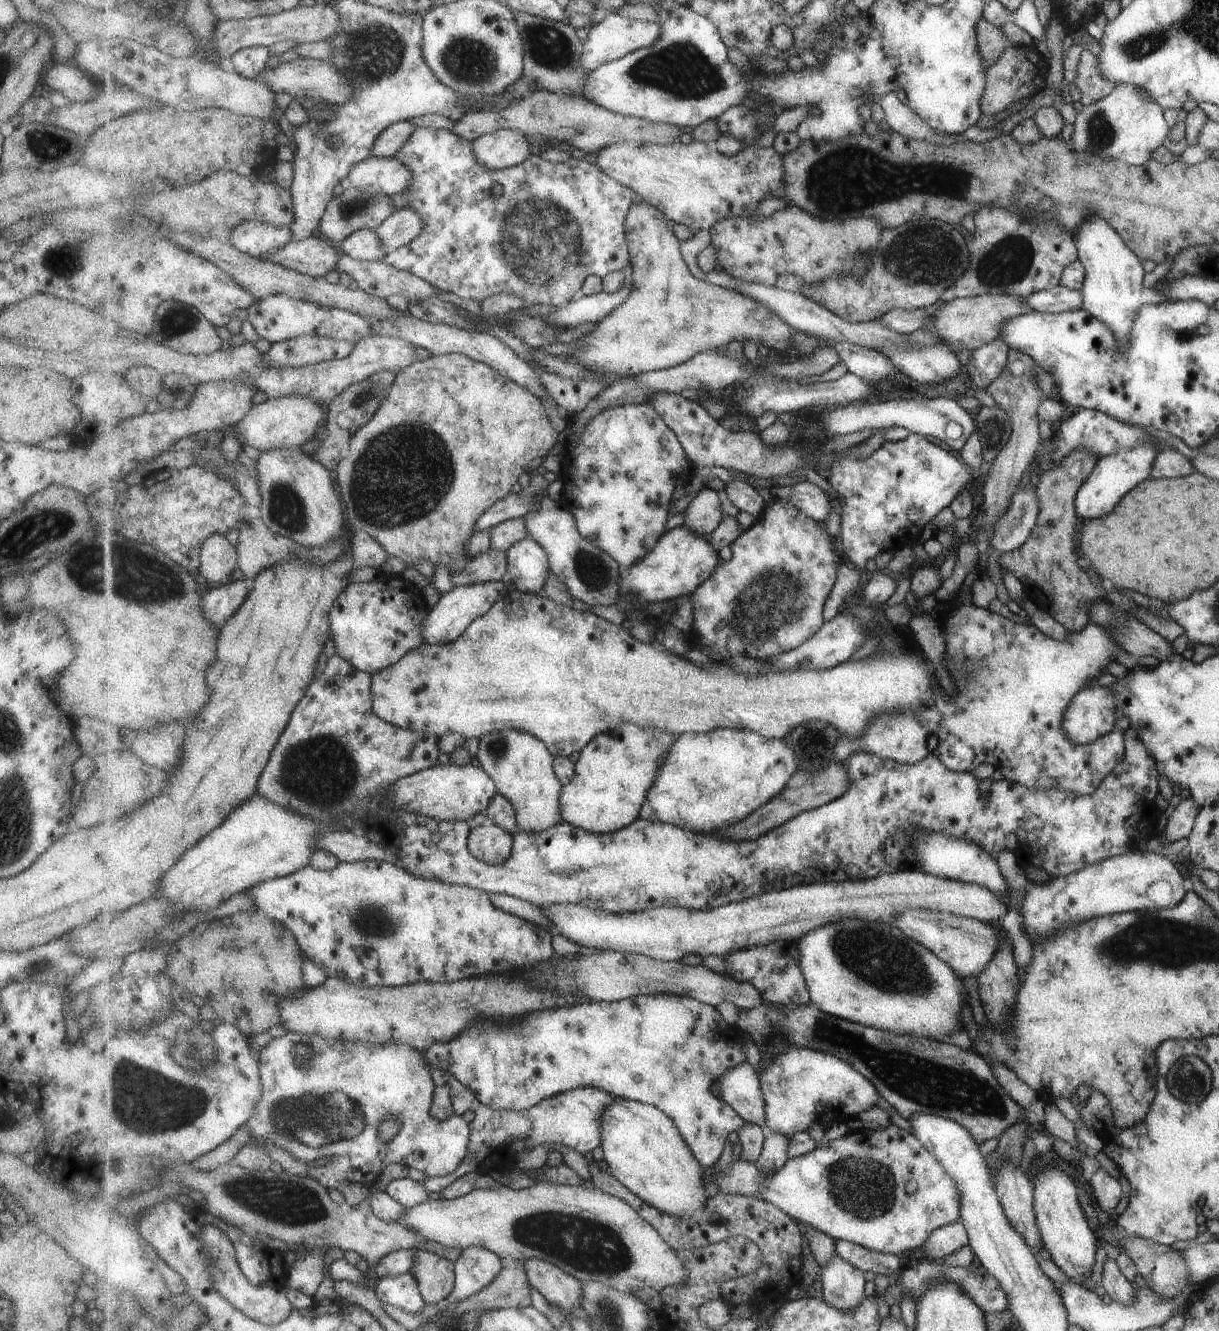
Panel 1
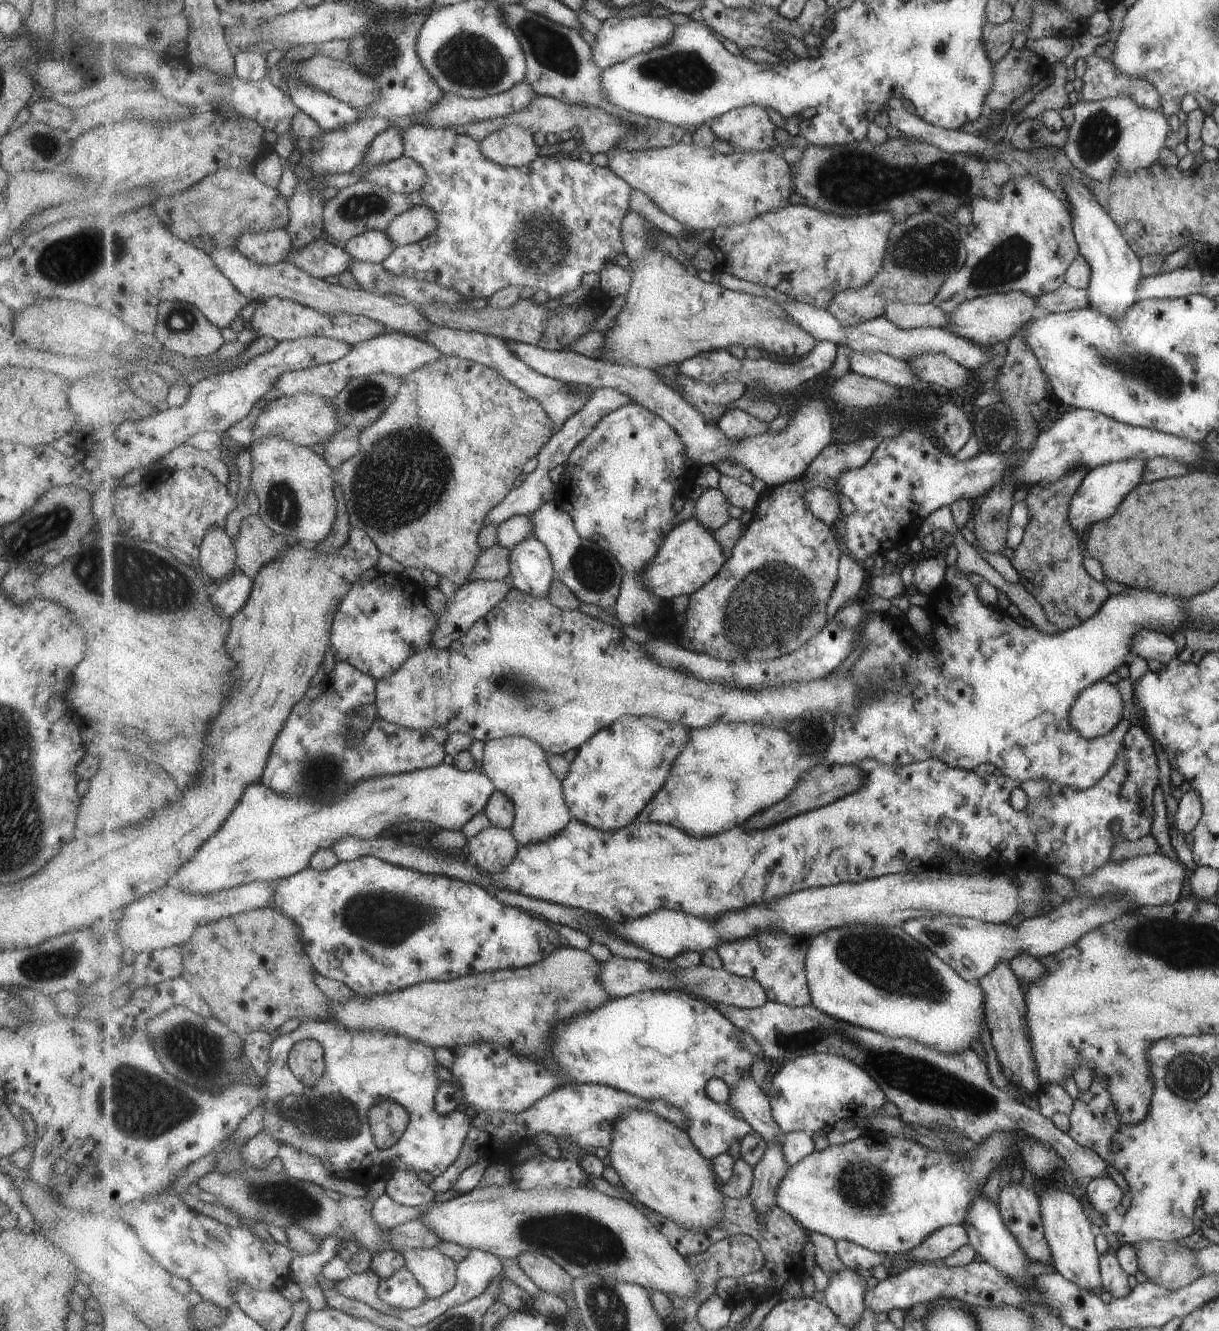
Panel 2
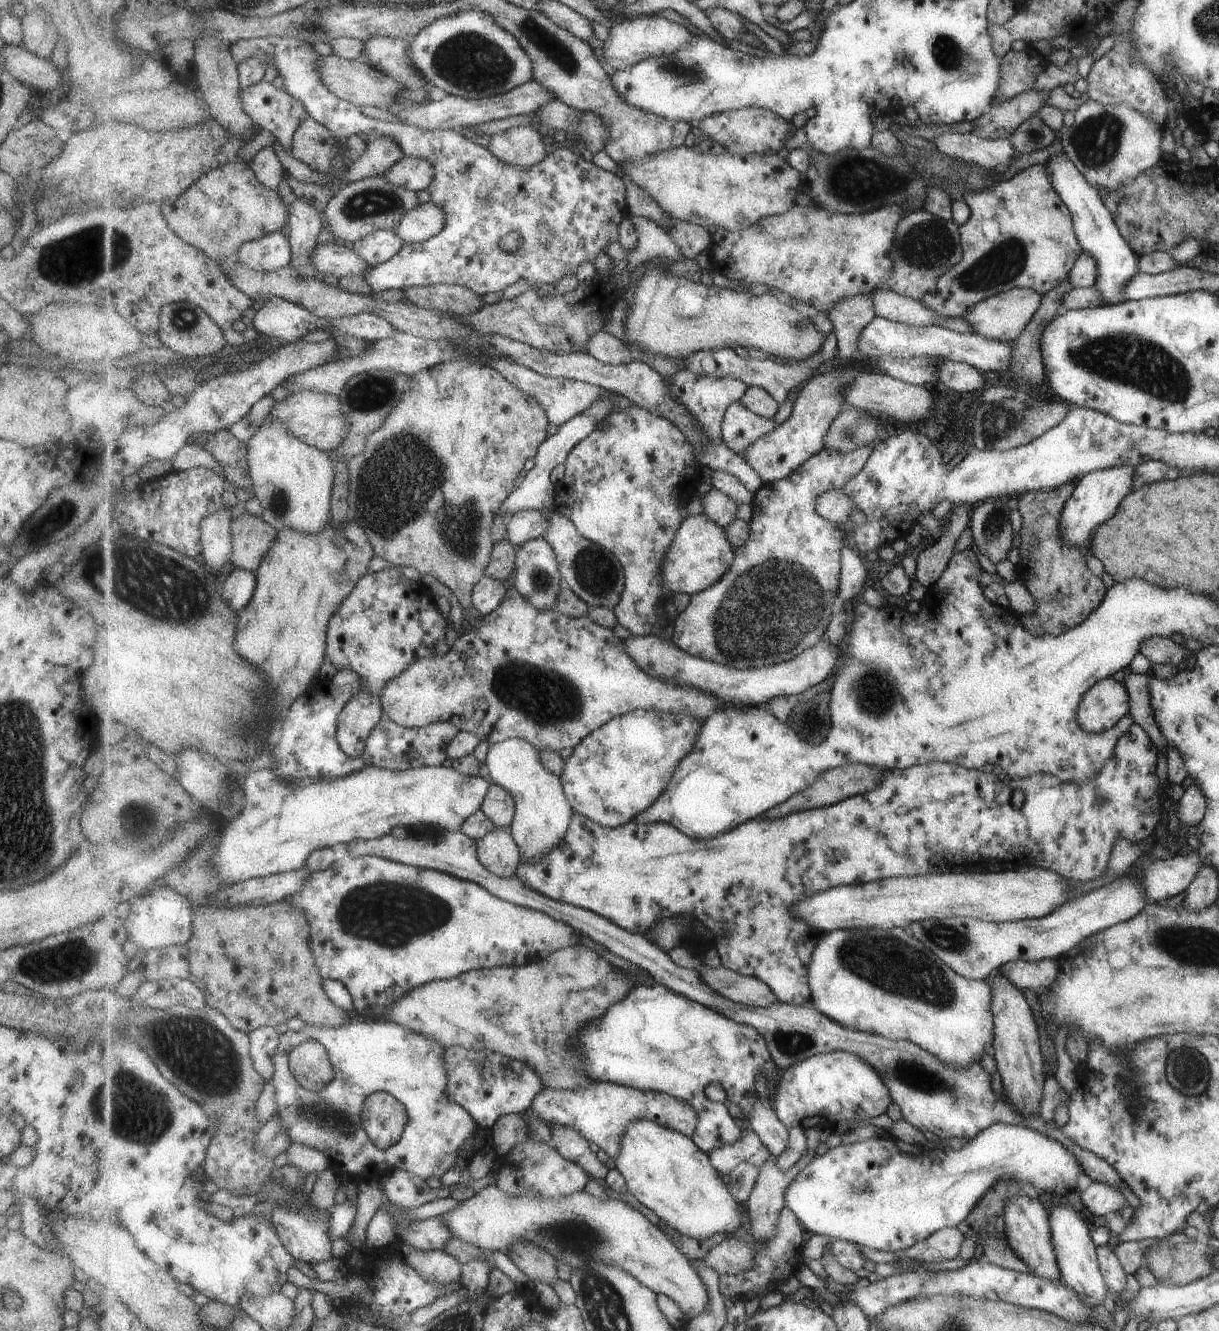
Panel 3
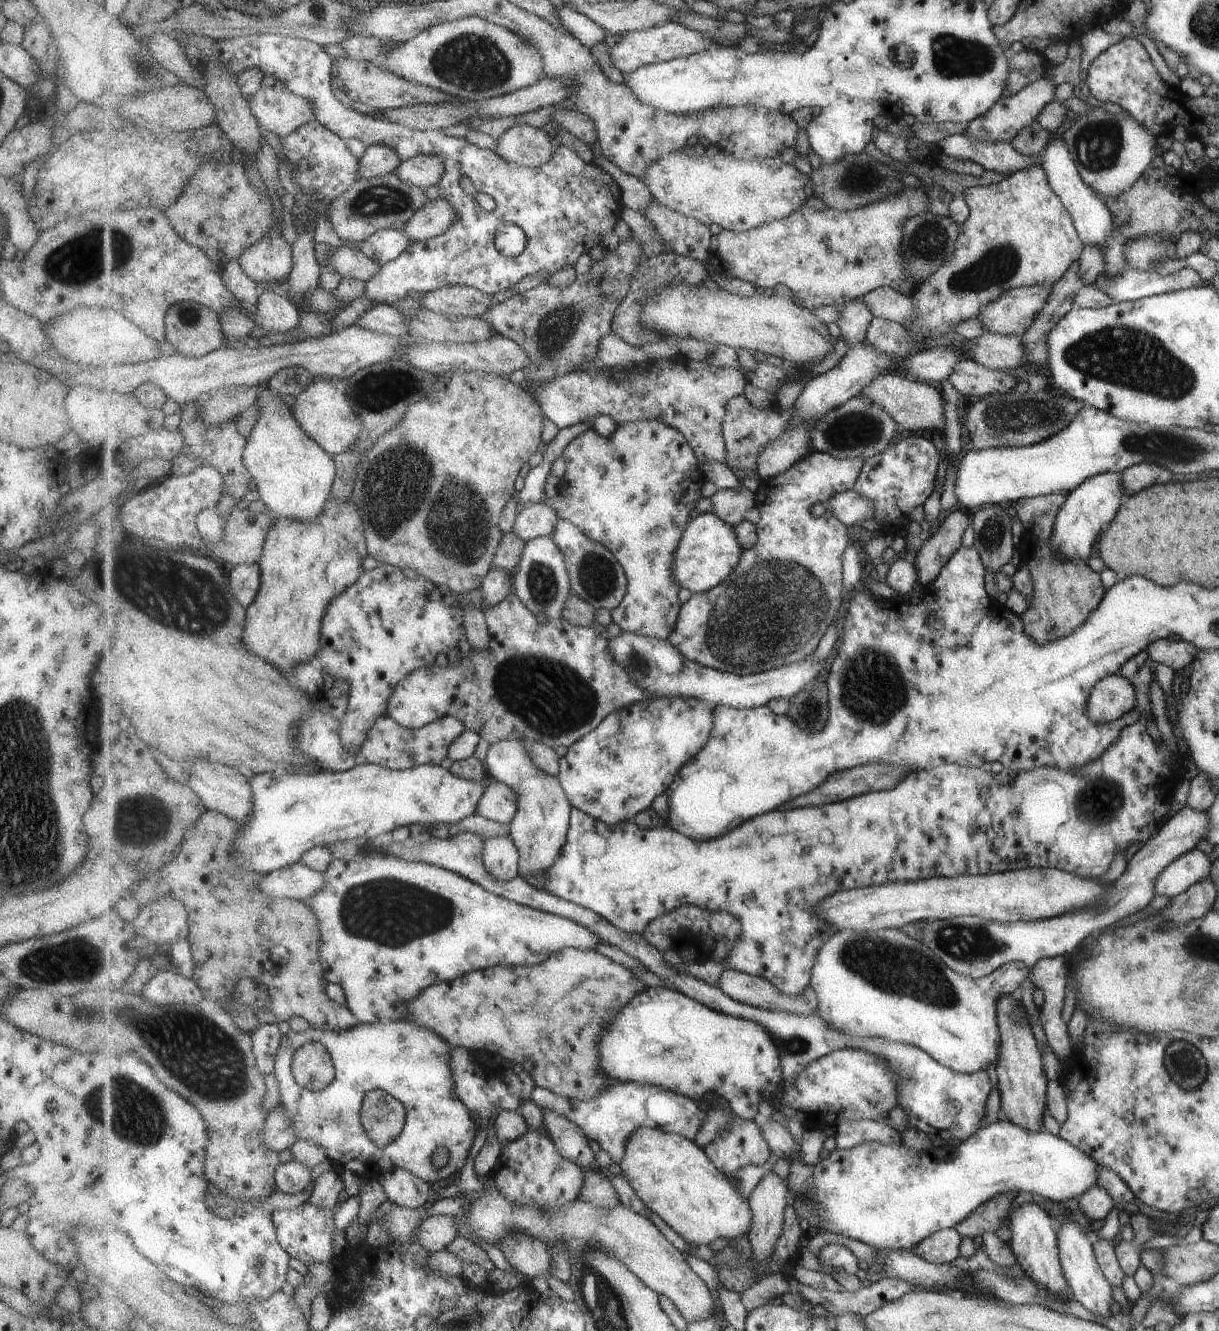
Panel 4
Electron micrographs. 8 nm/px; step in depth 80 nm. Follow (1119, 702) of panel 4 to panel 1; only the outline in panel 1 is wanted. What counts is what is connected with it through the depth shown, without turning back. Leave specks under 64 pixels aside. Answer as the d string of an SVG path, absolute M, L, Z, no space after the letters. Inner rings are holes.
M1085 686L1070 700L1062 728L1075 744L1086 745L1113 730L1118 716L1109 687Z

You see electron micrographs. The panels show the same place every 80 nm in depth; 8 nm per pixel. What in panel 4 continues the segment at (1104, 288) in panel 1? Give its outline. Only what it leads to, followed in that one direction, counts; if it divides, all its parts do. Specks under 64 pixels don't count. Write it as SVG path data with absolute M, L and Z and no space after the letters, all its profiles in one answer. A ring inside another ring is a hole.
M1053 136L1048 140L1036 161L1044 168L1046 179L1050 183L1050 187L1054 193L1062 200L1067 212L1073 217L1073 225L1077 229L1078 237L1085 246L1097 245L1104 254L1104 272L1108 277L1119 274L1125 270L1124 254L1122 251L1123 241L1115 236L1115 228L1113 228L1113 214L1110 209L1096 195L1096 192L1087 186L1082 177L1079 176L1077 165L1074 163L1073 157L1070 155L1070 149L1063 142L1063 136Z

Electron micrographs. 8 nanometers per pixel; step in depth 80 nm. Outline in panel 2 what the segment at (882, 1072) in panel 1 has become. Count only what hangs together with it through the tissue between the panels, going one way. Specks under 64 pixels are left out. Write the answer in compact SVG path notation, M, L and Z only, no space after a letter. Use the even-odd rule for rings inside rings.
M715 1001L708 1002L717 1007L733 1024L740 1029L749 1031L762 1044L762 1052L767 1059L785 1064L802 1057L815 1053L833 1053L843 1055L854 1060L858 1065L867 1069L868 1073L882 1086L889 1101L893 1102L898 1110L900 1118L908 1124L919 1124L927 1129L942 1127L950 1129L958 1135L965 1136L975 1144L984 1141L987 1135L993 1131L1017 1131L1023 1130L1038 1141L1047 1142L1053 1151L1057 1151L1065 1164L1069 1166L1073 1176L1080 1180L1090 1180L1097 1177L1108 1176L1105 1170L1107 1162L1094 1150L1077 1144L1067 1133L1061 1132L1051 1119L1043 1117L1039 1111L1034 1111L1015 1102L1011 1090L999 1090L993 1086L985 1063L977 1058L973 1050L963 1051L961 1055L944 1055L935 1049L923 1046L907 1037L893 1038L892 1036L878 1033L863 1027L843 1022L829 1016L819 1010L814 1004L806 1007L792 1007L779 1002L766 1002L762 1007L744 1009L735 1005L726 1005Z

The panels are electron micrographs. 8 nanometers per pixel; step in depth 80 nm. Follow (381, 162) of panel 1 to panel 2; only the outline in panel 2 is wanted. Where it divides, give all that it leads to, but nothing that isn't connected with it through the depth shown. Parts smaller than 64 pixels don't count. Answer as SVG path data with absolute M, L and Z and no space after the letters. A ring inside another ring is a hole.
M403 156L382 167L372 167L363 179L375 181L398 193L411 193L426 186L428 172L415 159Z

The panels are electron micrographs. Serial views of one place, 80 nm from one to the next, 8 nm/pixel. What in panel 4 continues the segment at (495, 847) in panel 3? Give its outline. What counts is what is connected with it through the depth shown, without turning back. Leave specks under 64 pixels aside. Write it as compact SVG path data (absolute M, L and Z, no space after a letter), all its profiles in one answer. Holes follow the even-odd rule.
M494 837L486 840L485 868L496 879L512 881L520 876L520 852L510 837Z

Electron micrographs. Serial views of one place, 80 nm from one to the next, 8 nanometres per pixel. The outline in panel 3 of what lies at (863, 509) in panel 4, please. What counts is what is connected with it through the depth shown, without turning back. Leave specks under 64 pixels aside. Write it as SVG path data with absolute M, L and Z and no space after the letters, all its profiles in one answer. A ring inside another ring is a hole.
M837 489L819 494L819 498L815 502L815 512L819 516L840 525L849 521L851 512L855 507L858 508L855 499L851 498L845 491Z

